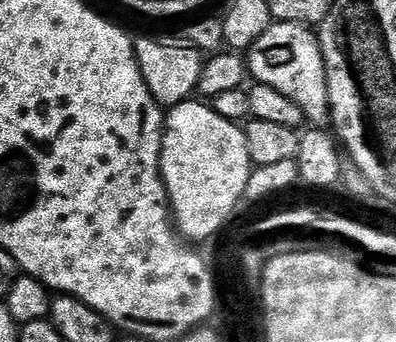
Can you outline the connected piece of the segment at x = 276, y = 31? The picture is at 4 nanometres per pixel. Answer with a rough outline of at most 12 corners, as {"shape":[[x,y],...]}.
{"shape":[[274,22],[247,49],[249,77],[302,106],[332,115],[320,37]]}

